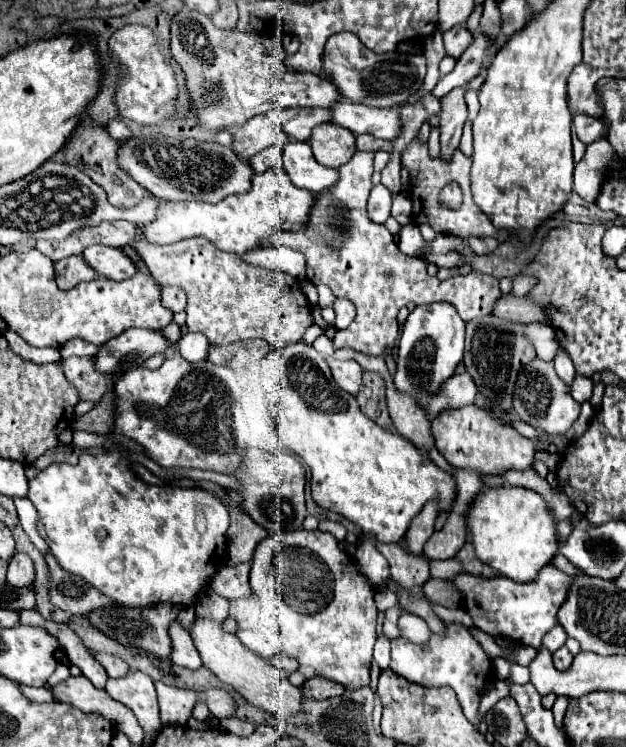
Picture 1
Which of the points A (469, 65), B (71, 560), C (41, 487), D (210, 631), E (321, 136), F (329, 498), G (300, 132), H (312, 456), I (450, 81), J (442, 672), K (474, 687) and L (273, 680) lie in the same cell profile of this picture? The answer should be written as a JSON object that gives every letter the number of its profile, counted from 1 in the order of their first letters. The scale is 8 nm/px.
{"A":1,"B":2,"C":2,"D":3,"E":4,"F":5,"G":6,"H":5,"I":1,"J":7,"K":7,"L":3}

